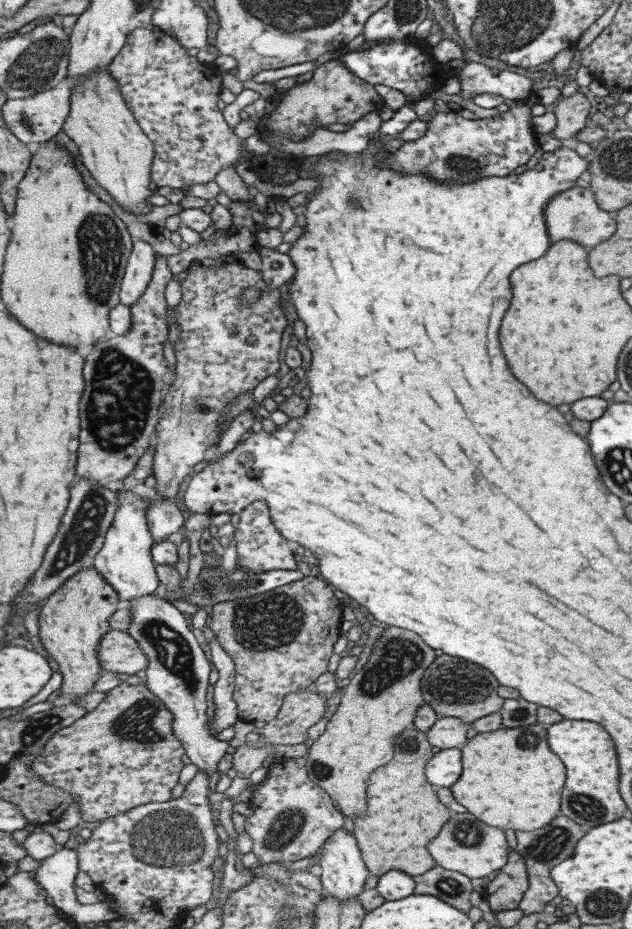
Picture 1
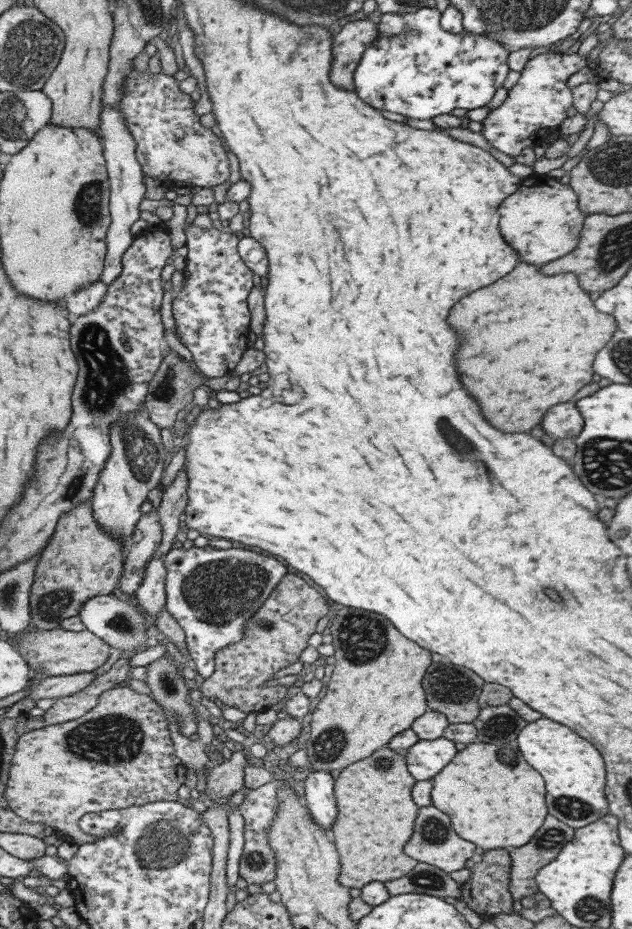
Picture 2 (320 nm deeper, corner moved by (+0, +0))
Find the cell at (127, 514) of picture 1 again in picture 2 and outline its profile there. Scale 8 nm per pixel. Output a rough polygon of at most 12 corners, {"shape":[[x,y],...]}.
{"shape":[[135,411],[108,426],[90,498],[122,550],[158,483],[159,429]]}

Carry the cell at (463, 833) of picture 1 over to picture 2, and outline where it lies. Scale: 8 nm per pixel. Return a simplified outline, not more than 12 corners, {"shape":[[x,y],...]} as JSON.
{"shape":[[433,805],[418,807],[402,851],[450,873],[477,846]]}

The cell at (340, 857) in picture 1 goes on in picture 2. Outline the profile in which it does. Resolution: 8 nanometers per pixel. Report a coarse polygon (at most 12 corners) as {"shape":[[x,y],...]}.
{"shape":[[324,770],[303,780],[311,818],[329,835],[336,815],[333,778]]}

